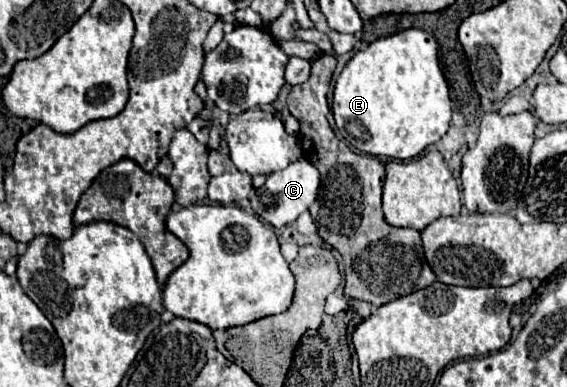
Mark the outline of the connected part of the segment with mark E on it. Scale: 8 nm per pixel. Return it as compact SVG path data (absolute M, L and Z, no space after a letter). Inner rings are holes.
M408 28L394 36L378 38L366 50L356 52L334 84L332 114L340 134L354 148L372 156L408 160L418 156L426 146L438 142L450 126L452 102L448 84L438 64L438 44L434 36L420 28Z

